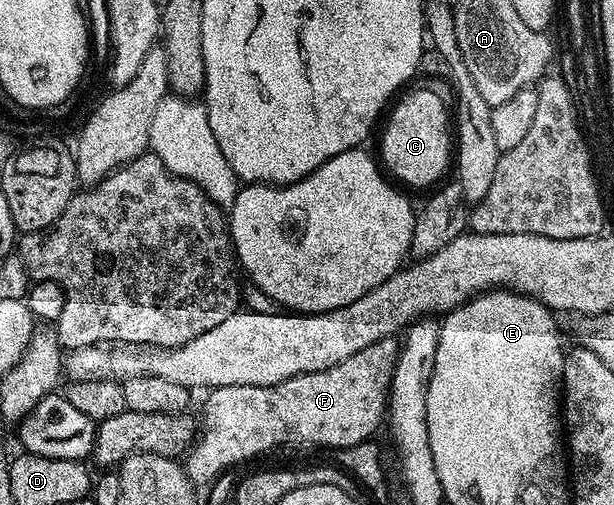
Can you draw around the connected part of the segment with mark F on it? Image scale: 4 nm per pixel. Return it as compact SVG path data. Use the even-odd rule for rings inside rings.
M389 338L374 342L366 350L358 350L330 370L320 370L278 382L274 386L222 386L211 389L204 400L204 413L198 416L198 435L183 461L184 471L193 485L208 484L223 468L260 456L279 444L317 444L320 448L335 450L349 448L363 440L372 440L375 432L385 423L388 398L392 383L392 371L396 369L396 357L400 344Z

